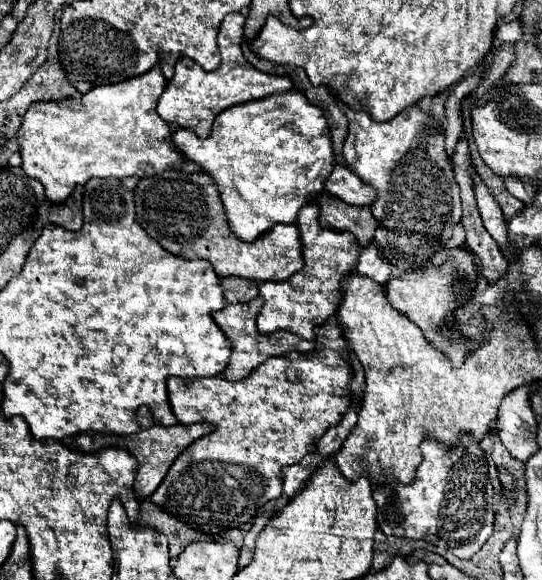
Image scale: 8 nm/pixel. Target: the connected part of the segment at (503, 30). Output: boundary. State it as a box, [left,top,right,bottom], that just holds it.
[495,18,523,46]

